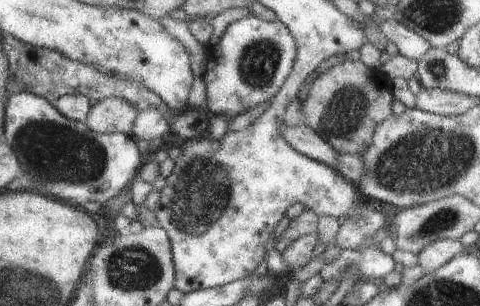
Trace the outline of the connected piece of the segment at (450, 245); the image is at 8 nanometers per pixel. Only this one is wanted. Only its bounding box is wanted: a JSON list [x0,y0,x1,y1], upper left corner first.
[416,239,464,274]

